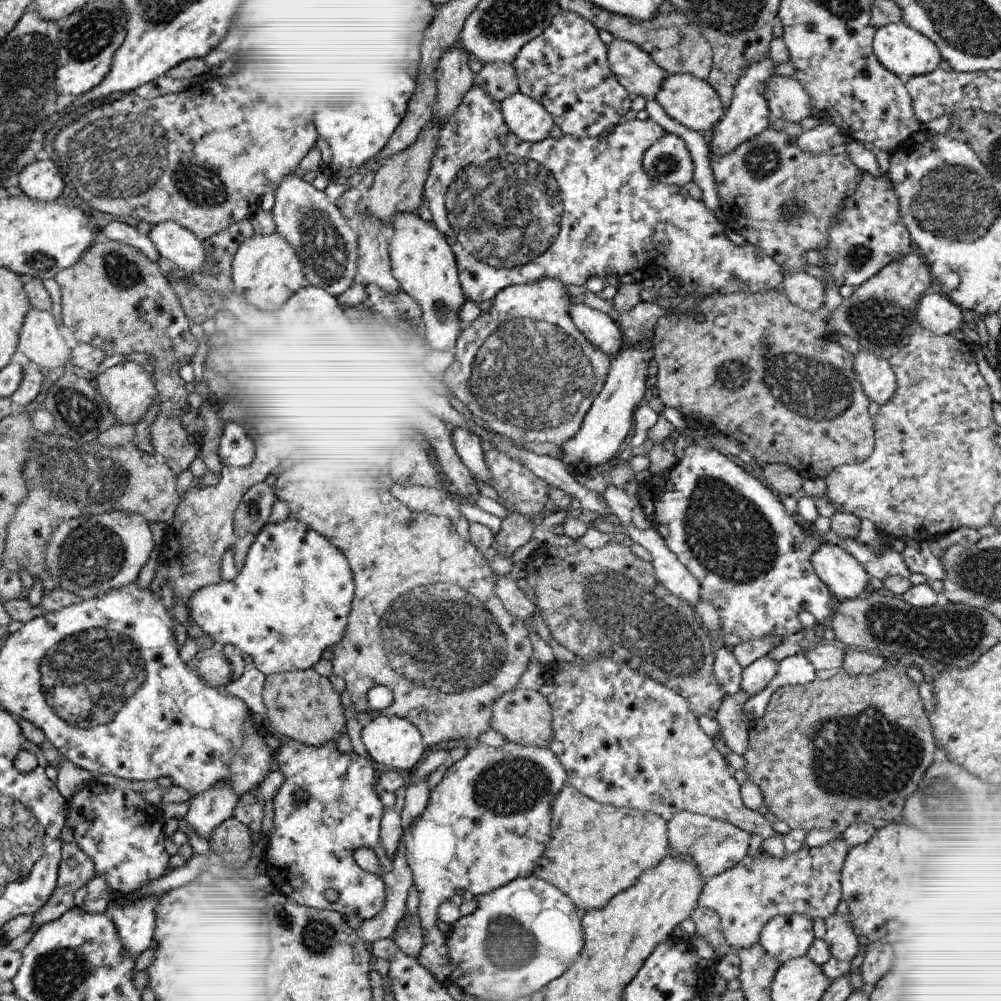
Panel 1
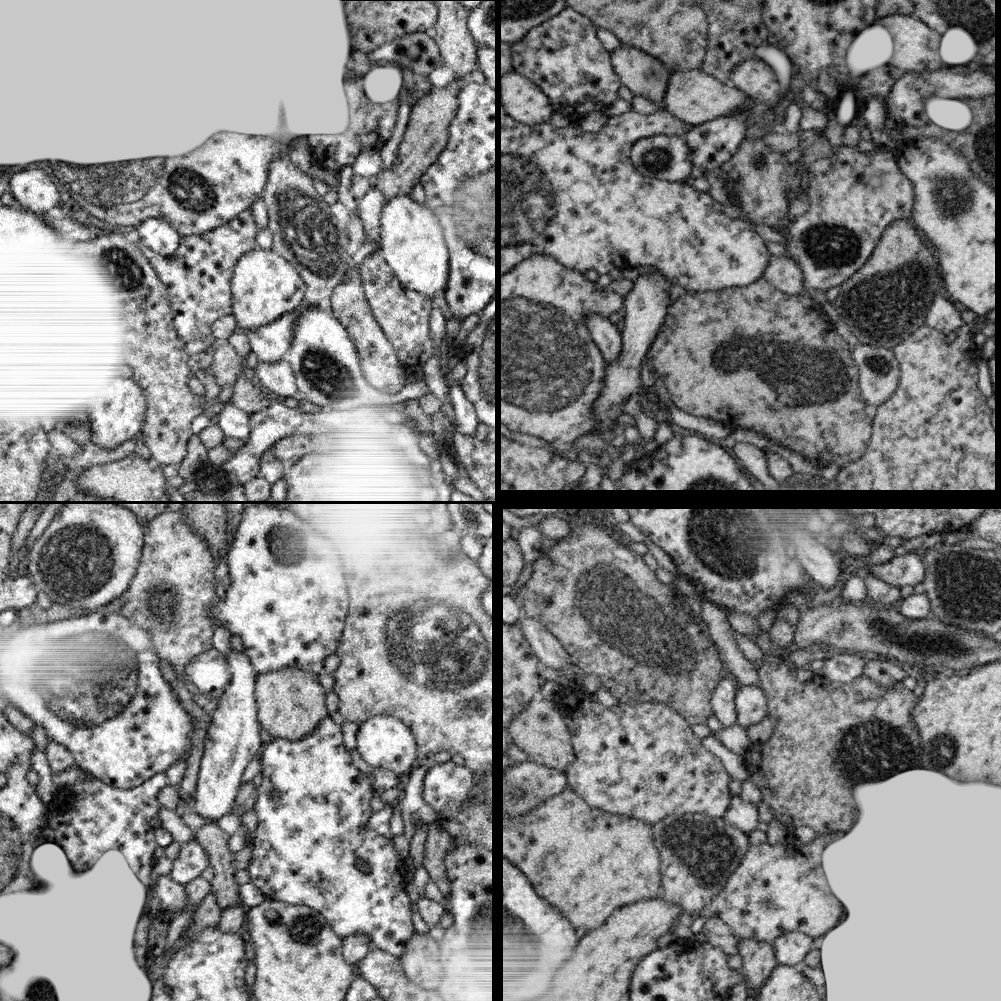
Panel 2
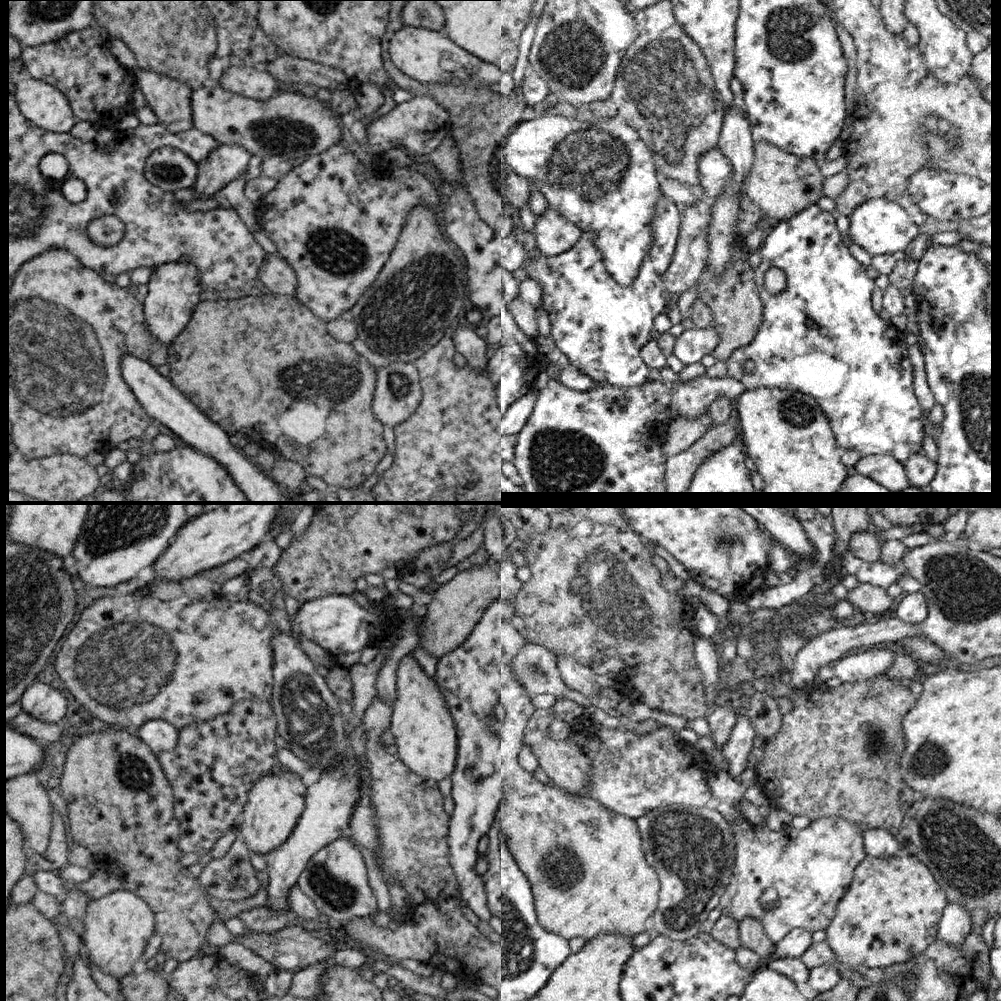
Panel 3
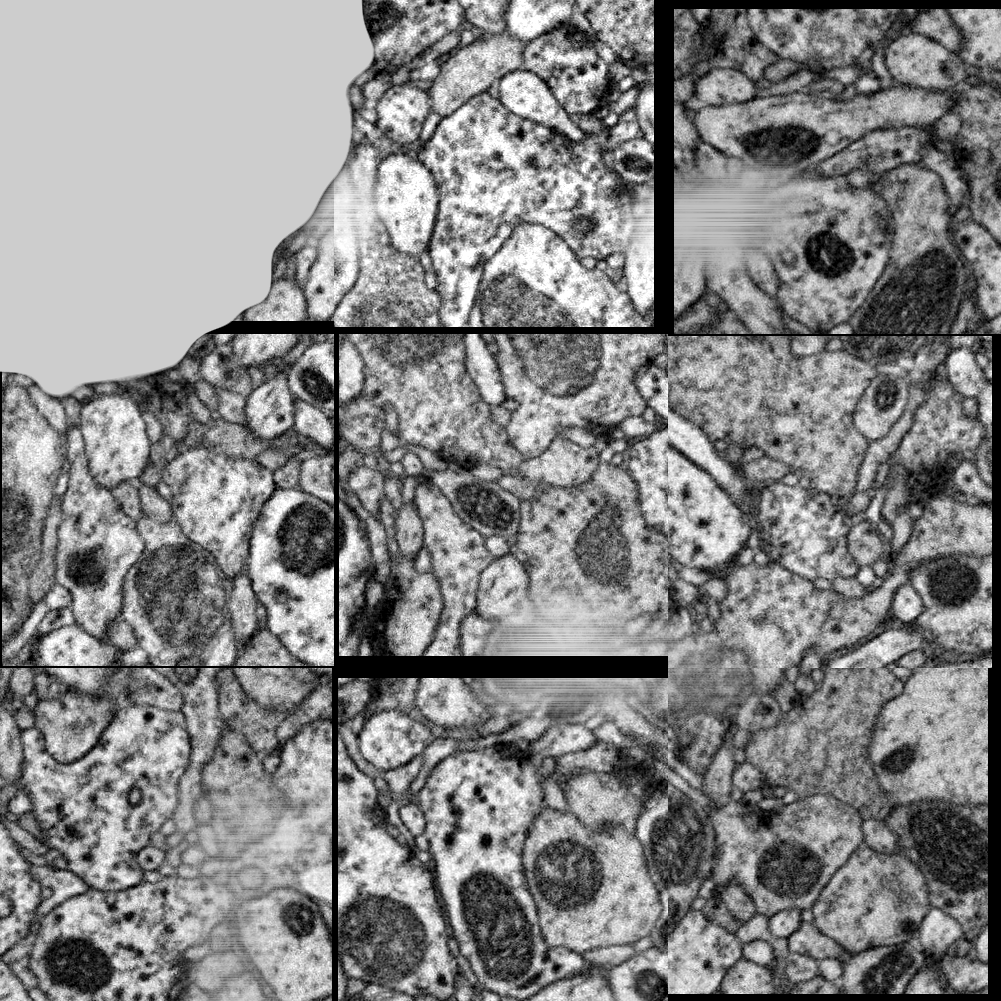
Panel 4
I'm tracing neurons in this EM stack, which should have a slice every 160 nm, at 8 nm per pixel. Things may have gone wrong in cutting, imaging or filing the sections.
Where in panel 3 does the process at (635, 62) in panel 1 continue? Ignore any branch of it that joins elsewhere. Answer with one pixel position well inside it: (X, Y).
(171, 100)

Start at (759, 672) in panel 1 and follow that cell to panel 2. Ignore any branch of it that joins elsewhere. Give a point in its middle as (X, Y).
(752, 706)

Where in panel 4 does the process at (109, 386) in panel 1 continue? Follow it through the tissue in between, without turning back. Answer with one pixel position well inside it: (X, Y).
(114, 428)

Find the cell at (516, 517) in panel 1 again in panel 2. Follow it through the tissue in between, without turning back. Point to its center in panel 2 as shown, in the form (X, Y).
(508, 564)

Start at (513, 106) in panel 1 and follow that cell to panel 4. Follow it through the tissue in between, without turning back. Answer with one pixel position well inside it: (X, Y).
(529, 96)

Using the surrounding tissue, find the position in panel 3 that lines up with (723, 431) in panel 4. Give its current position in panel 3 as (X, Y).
(241, 429)

